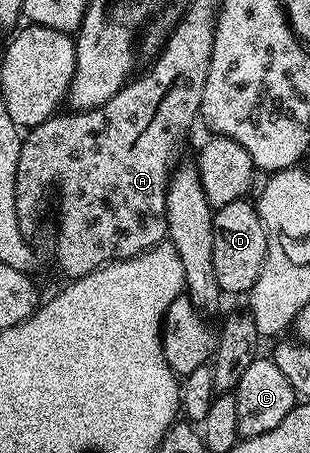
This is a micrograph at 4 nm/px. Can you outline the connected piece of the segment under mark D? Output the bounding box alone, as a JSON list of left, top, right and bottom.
[213,200,267,294]

